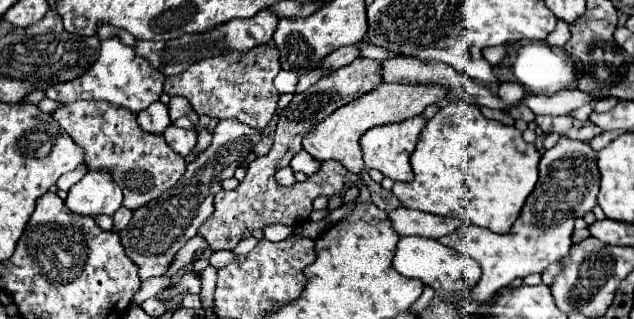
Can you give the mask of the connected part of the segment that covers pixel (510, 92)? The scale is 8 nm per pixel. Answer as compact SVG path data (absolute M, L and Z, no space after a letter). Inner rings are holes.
M501 82L497 94L501 100L505 100L509 104L517 104L519 100L523 100L525 90L523 90L523 86L519 86L519 82Z

